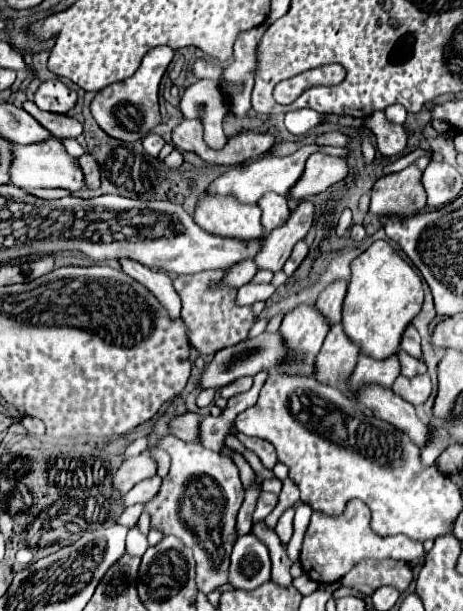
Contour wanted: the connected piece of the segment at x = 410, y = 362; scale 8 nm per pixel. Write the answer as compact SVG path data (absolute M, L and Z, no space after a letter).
M398 351L398 357L400 357L400 363L402 363L402 375L404 377L416 377L416 375L426 373L426 365L422 361L406 355L404 351Z

